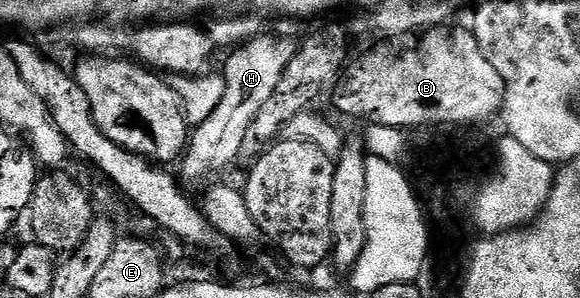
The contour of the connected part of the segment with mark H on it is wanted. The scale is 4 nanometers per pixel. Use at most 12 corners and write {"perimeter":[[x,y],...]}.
{"perimeter":[[258,34],[229,55],[222,100],[191,133],[185,181],[239,161],[293,53]]}

